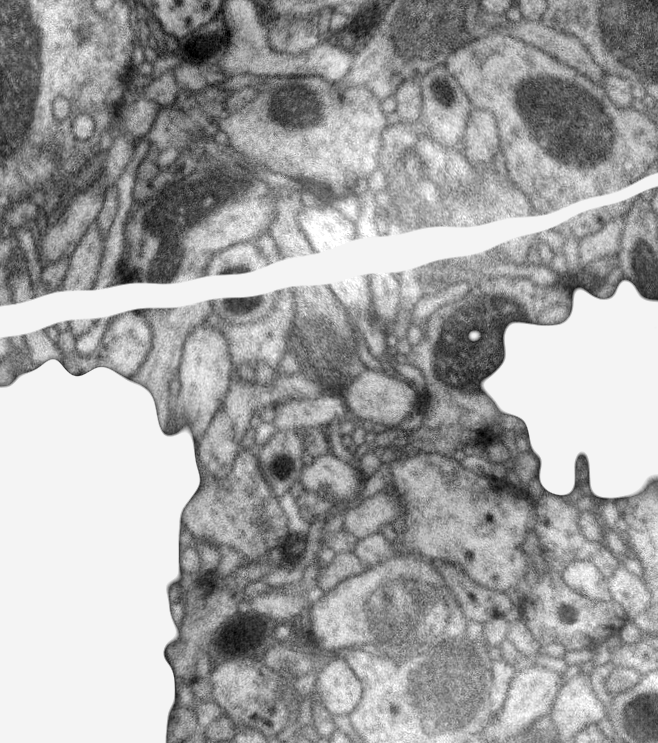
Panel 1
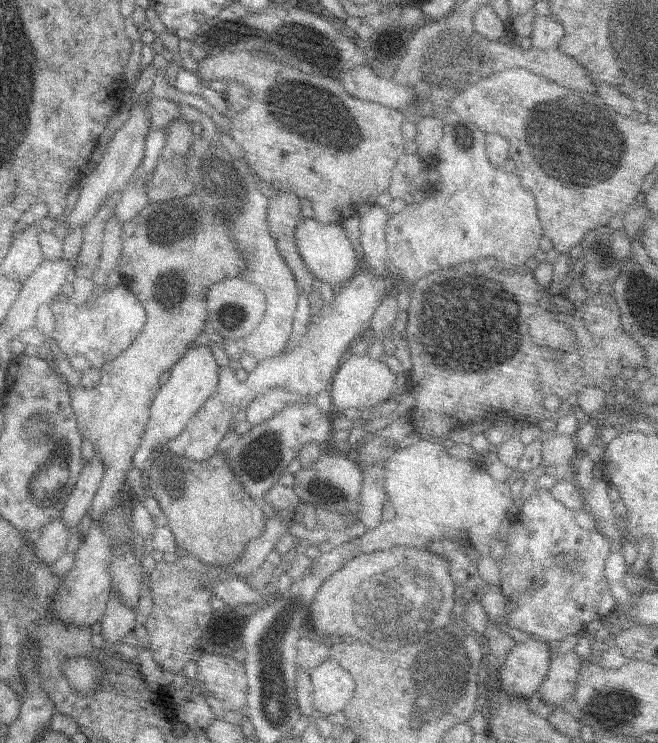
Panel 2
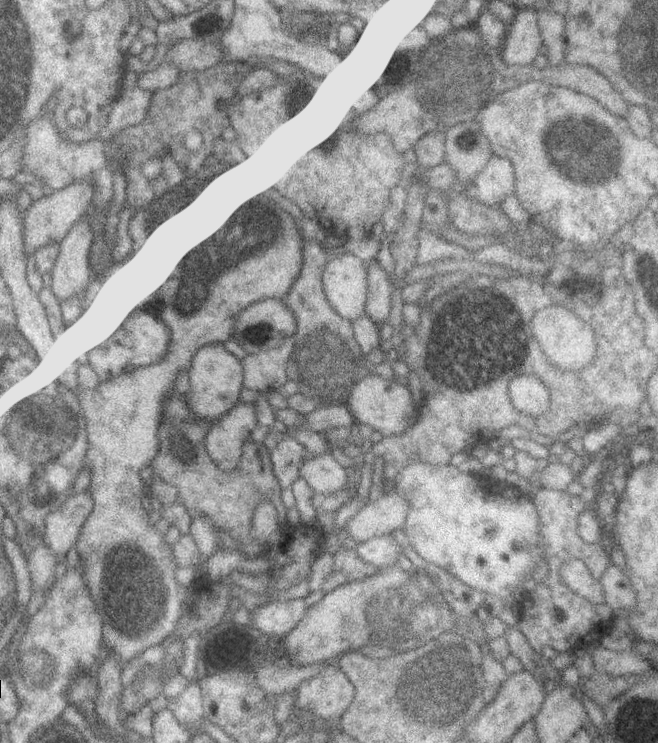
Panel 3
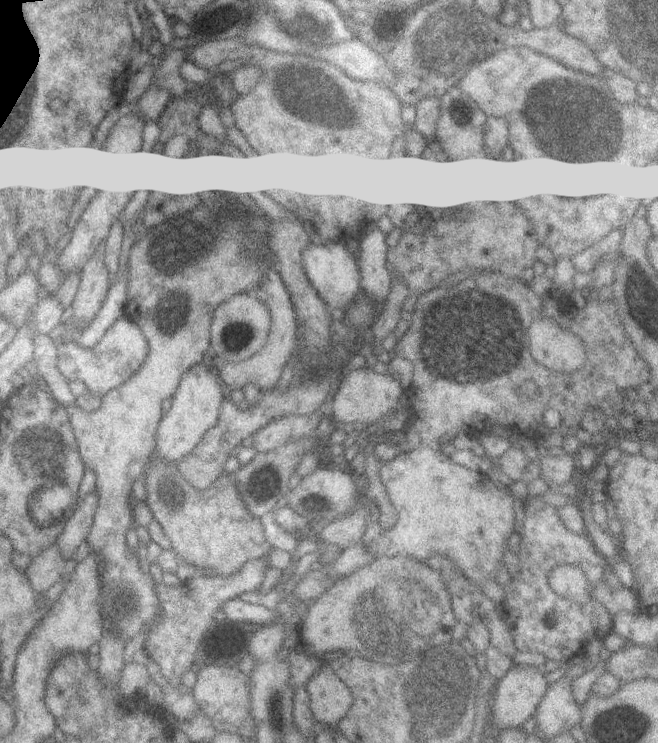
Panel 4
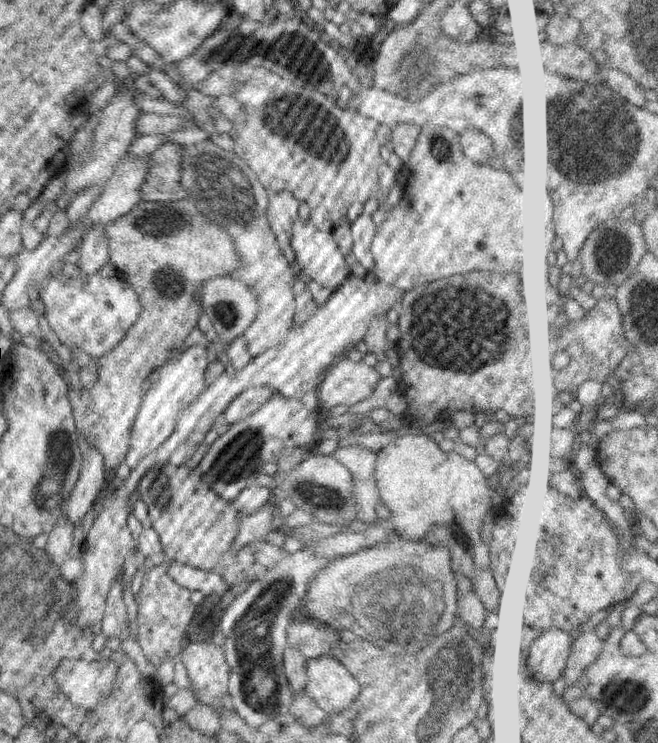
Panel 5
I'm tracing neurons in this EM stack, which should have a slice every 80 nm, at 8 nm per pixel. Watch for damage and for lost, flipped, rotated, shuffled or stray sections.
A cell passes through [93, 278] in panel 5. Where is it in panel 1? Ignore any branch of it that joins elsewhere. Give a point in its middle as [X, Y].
[124, 348]

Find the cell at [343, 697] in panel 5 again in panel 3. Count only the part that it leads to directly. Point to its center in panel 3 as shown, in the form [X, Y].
[326, 694]

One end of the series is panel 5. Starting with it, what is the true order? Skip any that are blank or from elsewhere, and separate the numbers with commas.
5, 2, 4, 1, 3

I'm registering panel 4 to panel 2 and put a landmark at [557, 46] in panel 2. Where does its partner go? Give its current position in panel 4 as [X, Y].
[557, 25]

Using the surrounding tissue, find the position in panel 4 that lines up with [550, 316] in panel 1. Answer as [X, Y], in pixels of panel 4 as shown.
[540, 321]

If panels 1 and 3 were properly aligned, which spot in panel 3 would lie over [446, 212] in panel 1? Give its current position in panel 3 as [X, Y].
[453, 238]

